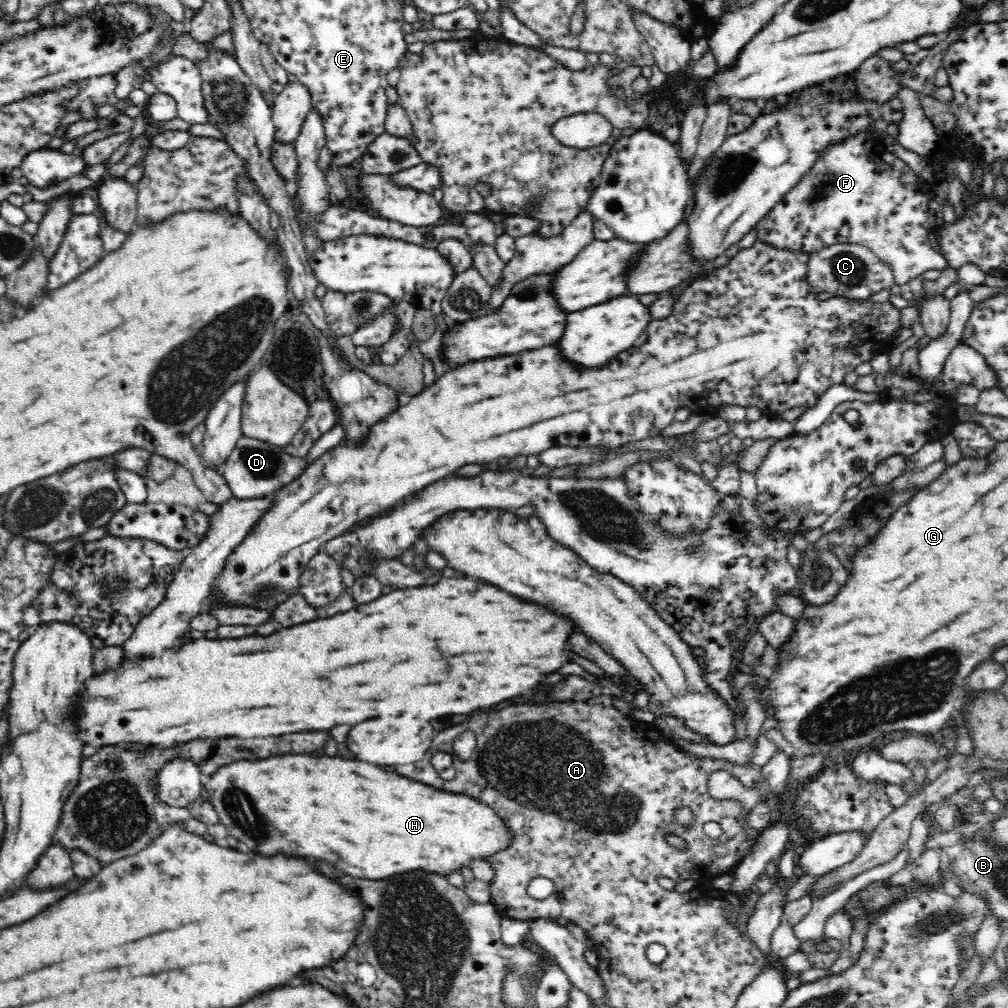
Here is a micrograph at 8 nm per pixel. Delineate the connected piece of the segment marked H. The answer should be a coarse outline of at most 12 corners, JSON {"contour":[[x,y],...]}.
{"contour":[[286,754],[204,778],[229,836],[354,878],[448,876],[513,842],[493,808]]}

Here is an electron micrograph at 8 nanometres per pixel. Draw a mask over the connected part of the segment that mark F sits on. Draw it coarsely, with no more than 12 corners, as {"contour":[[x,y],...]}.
{"contour":[[864,129],[755,226],[810,255],[861,244],[896,285],[948,266],[932,184]]}

